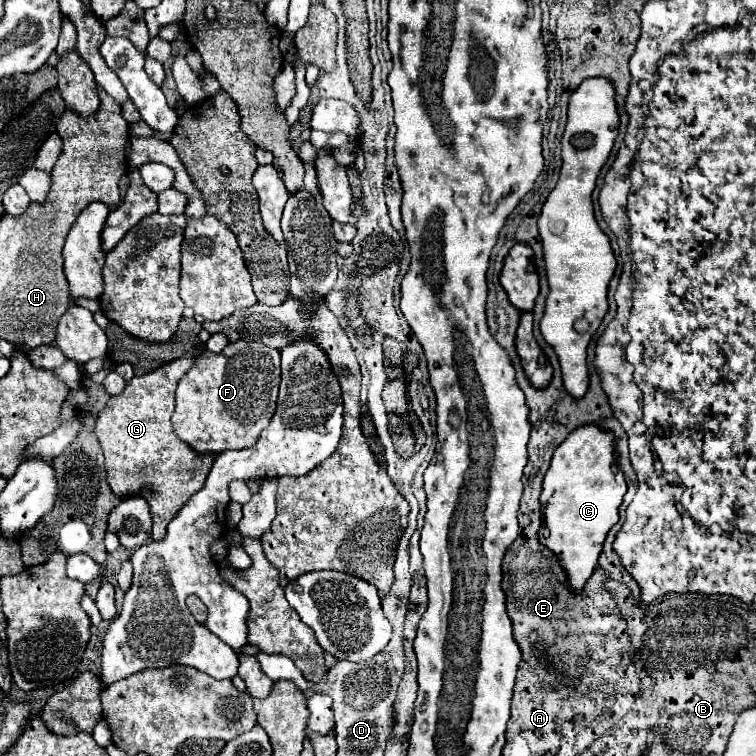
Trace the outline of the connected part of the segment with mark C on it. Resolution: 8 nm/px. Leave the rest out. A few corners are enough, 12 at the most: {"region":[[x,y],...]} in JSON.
{"region":[[575,429],[543,479],[541,543],[581,593],[627,491],[615,443]]}

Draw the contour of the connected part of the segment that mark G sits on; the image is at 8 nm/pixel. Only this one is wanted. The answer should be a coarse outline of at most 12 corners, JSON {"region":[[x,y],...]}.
{"region":[[199,355],[133,377],[95,427],[109,487],[141,495],[153,541],[214,461],[171,427]]}

